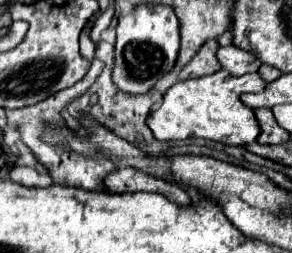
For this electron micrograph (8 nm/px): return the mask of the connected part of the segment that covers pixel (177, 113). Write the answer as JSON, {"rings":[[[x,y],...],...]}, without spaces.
{"rings":[[[224,69],[206,77],[178,81],[164,93],[162,105],[148,115],[146,125],[152,129],[154,137],[160,141],[204,137],[212,141],[222,141],[226,145],[248,145],[256,141],[260,129],[252,109],[240,101],[240,95],[260,93],[264,87],[266,87],[266,81],[260,77],[260,73],[234,77]]]}

